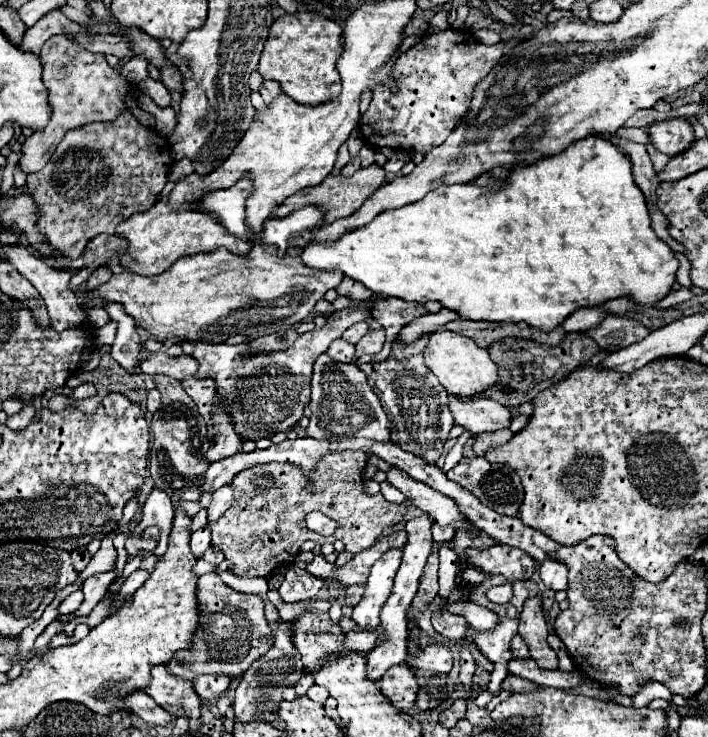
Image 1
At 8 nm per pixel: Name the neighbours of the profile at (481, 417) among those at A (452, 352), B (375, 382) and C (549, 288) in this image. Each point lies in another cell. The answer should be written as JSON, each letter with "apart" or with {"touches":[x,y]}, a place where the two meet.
{"A":{"touches":[465,397]},"B":{"touches":[449,409]},"C":"apart"}

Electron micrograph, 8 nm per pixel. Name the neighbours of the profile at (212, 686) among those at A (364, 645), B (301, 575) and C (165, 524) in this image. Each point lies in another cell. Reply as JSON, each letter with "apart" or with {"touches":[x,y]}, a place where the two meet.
{"A":"apart","B":"apart","C":"apart"}

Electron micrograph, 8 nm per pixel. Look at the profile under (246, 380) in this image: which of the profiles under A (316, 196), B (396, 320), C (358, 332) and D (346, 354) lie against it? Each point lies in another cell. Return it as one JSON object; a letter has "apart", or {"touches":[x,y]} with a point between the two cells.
{"A":"apart","B":{"touches":[373,305]},"C":{"touches":[351,325]},"D":{"touches":[331,342]}}

